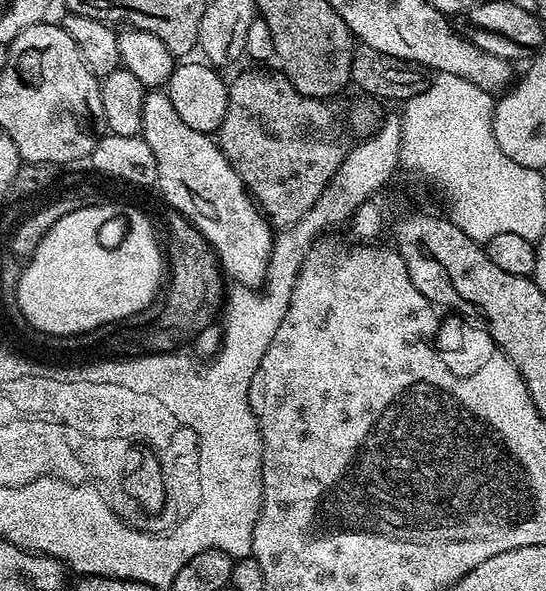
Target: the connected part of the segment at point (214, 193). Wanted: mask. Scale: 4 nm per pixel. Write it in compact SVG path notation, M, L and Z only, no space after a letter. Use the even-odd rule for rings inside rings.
M164 91L147 92L140 136L152 147L152 155L156 155L156 189L174 208L171 210L187 217L202 232L227 278L235 277L237 284L247 287L261 286L270 266L270 256L274 254L276 233L254 204L254 198L232 163L222 154L217 140L192 131L192 127L176 115L176 107L172 107L172 99L168 99Z

